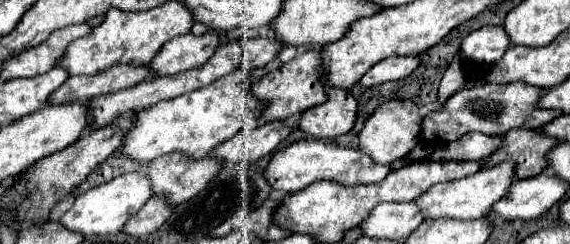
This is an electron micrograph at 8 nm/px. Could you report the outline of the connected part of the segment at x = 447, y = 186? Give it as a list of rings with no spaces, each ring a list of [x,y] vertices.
[[[498,163],[490,169],[480,169],[478,173],[458,179],[458,181],[450,181],[450,183],[438,183],[434,187],[430,187],[430,191],[424,191],[418,199],[414,199],[414,203],[418,203],[422,215],[426,215],[426,219],[462,219],[462,221],[470,221],[470,219],[480,219],[488,213],[490,205],[494,201],[498,201],[502,195],[506,195],[510,183],[514,179],[514,163]]]

